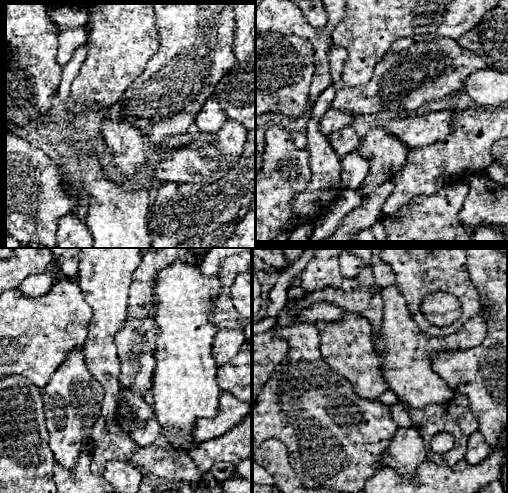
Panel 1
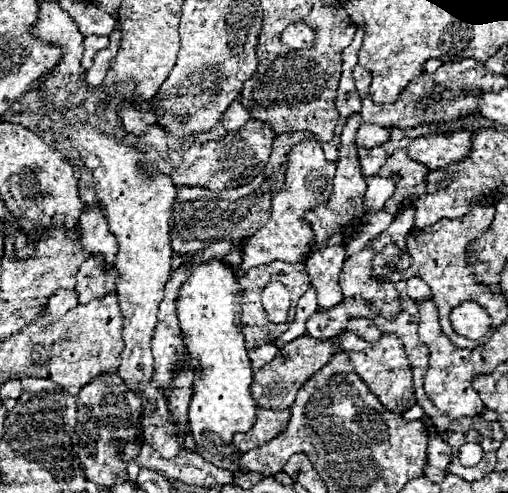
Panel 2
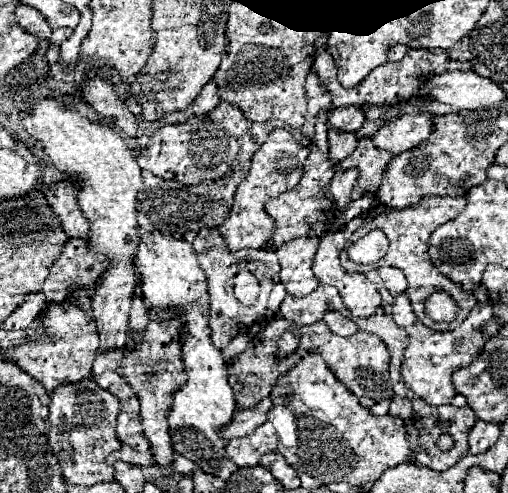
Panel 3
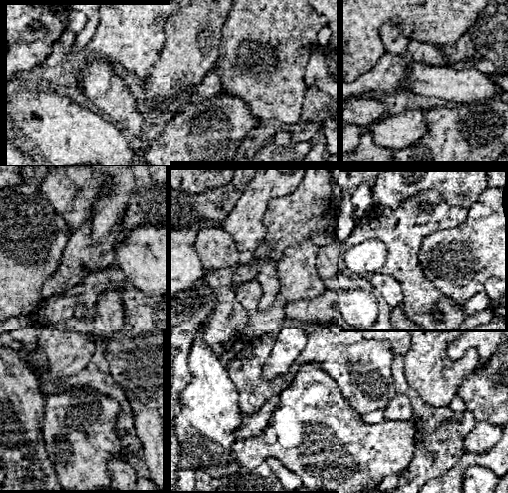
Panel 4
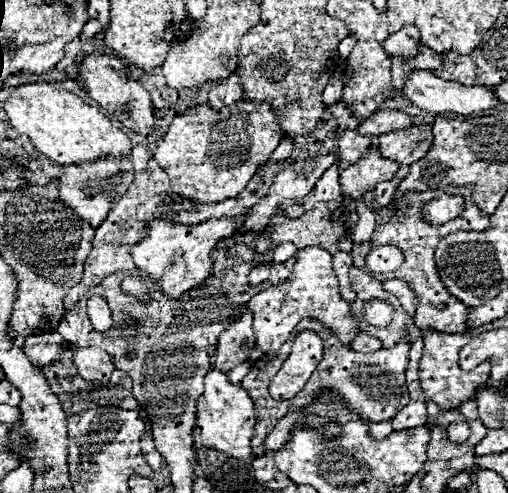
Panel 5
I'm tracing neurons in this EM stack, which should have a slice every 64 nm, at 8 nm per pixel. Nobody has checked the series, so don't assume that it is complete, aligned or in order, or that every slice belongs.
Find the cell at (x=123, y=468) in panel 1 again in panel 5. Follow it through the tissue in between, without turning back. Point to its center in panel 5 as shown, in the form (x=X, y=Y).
(x=144, y=490)

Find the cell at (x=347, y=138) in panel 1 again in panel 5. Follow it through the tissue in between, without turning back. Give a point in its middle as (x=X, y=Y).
(x=352, y=146)

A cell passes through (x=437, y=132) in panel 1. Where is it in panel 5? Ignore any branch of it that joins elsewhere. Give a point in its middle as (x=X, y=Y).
(x=403, y=147)

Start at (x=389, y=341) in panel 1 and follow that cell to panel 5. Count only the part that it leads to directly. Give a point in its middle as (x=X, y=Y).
(x=441, y=379)

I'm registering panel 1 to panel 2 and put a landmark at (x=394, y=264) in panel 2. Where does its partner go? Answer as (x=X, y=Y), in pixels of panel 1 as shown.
(x=362, y=254)

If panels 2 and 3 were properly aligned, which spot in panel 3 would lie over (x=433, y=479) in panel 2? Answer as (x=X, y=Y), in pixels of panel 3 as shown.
(x=407, y=466)

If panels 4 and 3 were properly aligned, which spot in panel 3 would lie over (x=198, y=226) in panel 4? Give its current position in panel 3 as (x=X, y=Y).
(x=197, y=221)

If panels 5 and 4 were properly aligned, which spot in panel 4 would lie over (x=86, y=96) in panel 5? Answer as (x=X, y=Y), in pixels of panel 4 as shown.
(x=76, y=93)

